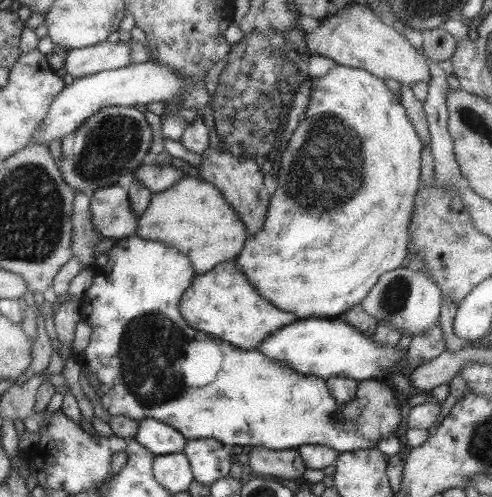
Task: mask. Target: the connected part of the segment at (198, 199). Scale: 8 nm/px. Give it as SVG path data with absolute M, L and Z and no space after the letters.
M194 177L182 178L174 186L162 192L153 193L148 209L139 216L138 225L136 236L162 242L177 249L181 254L190 258L197 276L207 274L220 262L236 260L249 237L239 214L232 209L229 202L226 202L222 193L203 178Z

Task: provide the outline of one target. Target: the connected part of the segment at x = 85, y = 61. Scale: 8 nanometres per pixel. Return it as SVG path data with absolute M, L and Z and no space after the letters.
M104 41L86 48L74 48L66 51L65 68L68 74L78 78L100 71L122 68L131 64L130 42Z

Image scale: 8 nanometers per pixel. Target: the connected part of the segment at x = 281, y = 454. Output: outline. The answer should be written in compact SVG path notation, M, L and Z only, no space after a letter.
M253 447L248 460L252 470L261 475L272 474L281 479L302 478L307 469L297 449L270 450Z

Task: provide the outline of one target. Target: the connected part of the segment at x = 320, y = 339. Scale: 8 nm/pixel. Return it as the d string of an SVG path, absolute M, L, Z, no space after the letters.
M305 318L291 322L274 331L260 342L256 350L262 352L274 362L290 365L290 369L303 375L314 375L321 379L344 377L357 381L376 379L388 368L400 361L407 360L407 352L401 352L396 346L383 346L372 337L355 329L354 326L337 318Z

